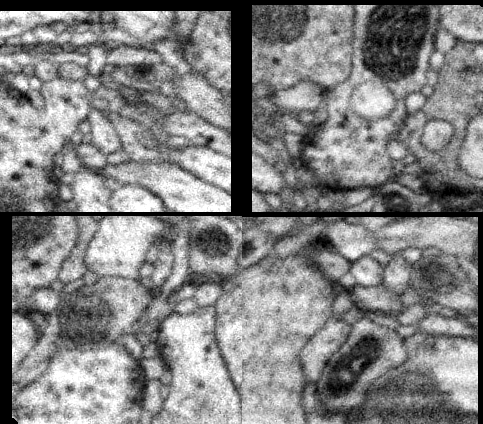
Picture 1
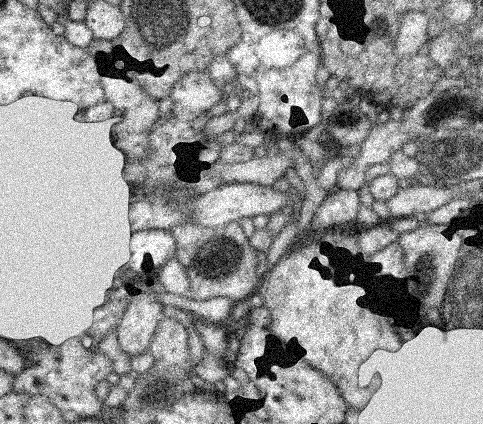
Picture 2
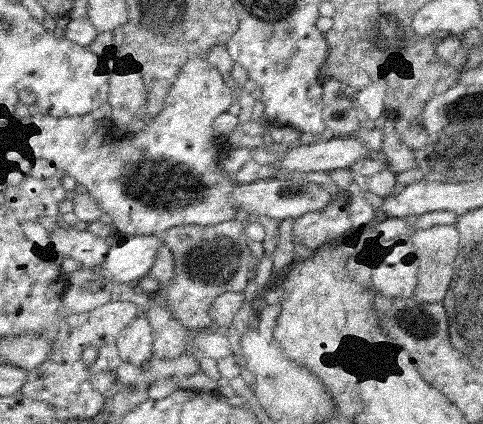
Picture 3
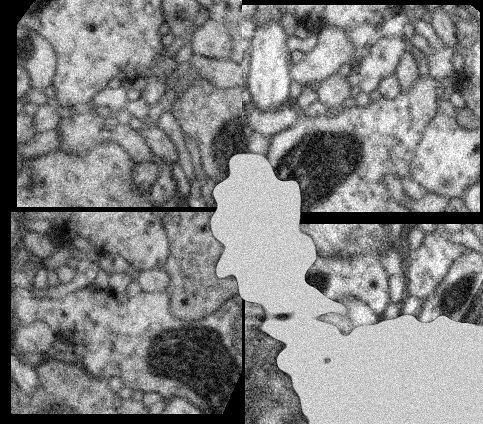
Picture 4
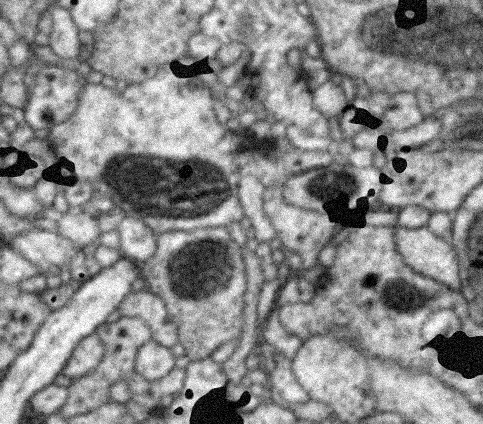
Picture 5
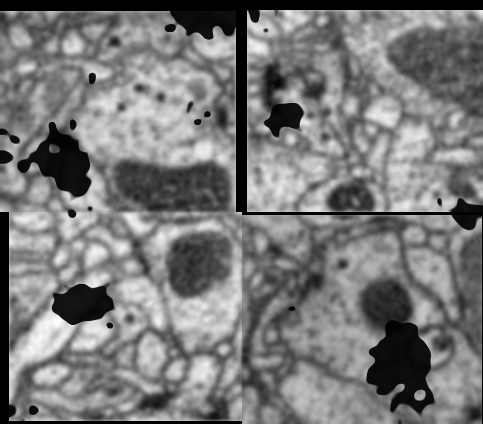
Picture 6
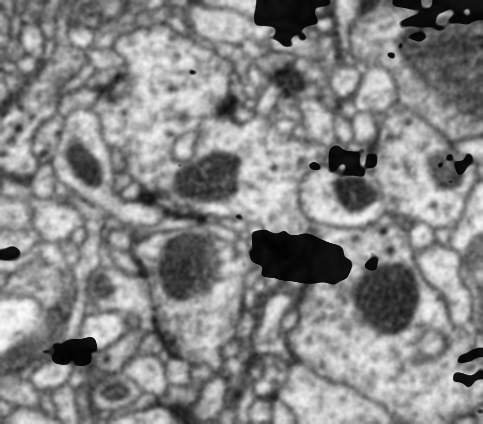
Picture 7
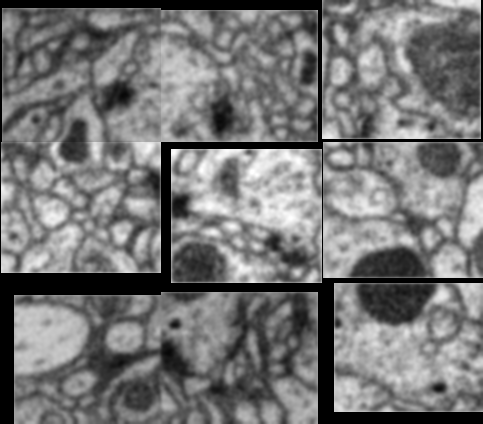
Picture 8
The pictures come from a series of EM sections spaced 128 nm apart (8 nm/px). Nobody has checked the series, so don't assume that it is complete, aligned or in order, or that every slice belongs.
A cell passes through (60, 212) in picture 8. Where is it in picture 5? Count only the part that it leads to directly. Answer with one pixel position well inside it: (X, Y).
(84, 229)

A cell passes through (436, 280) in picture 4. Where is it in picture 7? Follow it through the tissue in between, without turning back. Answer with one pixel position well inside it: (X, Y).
(247, 171)

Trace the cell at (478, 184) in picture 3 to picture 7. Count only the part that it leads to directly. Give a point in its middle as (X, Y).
(421, 177)

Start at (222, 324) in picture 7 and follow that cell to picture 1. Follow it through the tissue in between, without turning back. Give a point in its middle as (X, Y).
(217, 243)

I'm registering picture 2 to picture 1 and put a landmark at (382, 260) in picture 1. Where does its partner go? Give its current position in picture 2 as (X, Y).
(388, 172)

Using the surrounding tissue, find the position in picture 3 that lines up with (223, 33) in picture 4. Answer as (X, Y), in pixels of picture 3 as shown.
(123, 344)

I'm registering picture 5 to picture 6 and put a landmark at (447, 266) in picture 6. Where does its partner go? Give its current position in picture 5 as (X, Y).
(453, 245)

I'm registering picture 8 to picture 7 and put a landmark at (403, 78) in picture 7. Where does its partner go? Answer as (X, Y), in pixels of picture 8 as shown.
(401, 75)

